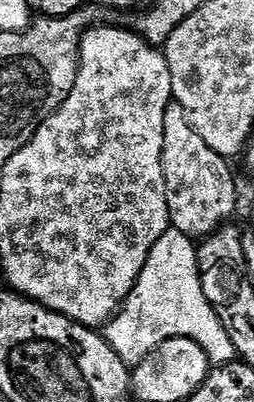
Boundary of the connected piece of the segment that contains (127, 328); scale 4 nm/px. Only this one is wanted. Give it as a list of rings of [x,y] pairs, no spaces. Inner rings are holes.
[[[172,228],[163,232],[159,240],[155,240],[155,248],[151,248],[151,256],[147,256],[147,264],[143,264],[143,272],[135,288],[127,296],[121,309],[105,323],[103,336],[108,340],[111,349],[119,356],[119,360],[123,360],[130,368],[138,366],[152,350],[159,348],[159,344],[163,344],[163,340],[176,338],[195,340],[195,344],[199,344],[199,348],[207,352],[210,363],[214,367],[226,366],[229,362],[238,361],[237,349],[235,344],[231,344],[231,336],[227,336],[227,328],[223,328],[215,308],[211,308],[207,296],[203,296],[203,284],[194,239]]]

